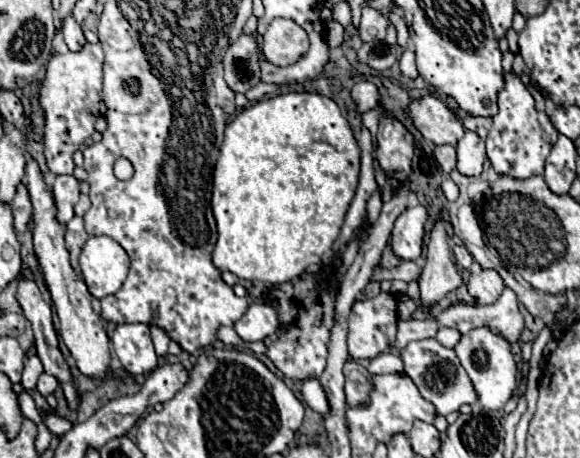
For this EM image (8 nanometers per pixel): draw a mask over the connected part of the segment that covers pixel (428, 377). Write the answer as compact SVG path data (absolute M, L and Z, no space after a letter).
M423 339L423 341L411 341L405 351L401 353L401 359L405 363L405 373L413 379L419 393L435 405L437 415L449 415L457 411L461 405L477 405L479 395L475 395L475 387L471 387L471 379L467 379L467 373L463 371L457 355L453 349L443 347L437 343L437 339Z

